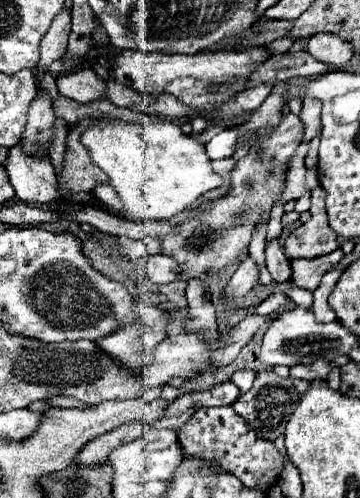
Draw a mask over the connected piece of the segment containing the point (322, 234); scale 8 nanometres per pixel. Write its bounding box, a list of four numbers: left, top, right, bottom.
[283,187,337,259]

